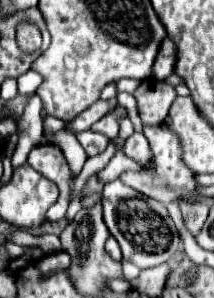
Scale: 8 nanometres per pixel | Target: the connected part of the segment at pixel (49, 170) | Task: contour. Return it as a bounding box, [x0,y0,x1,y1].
[27,144,73,222]

